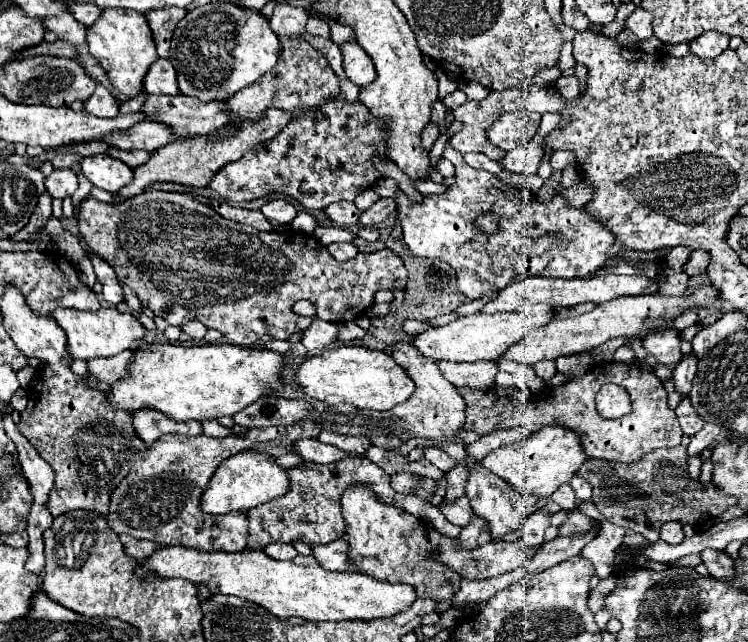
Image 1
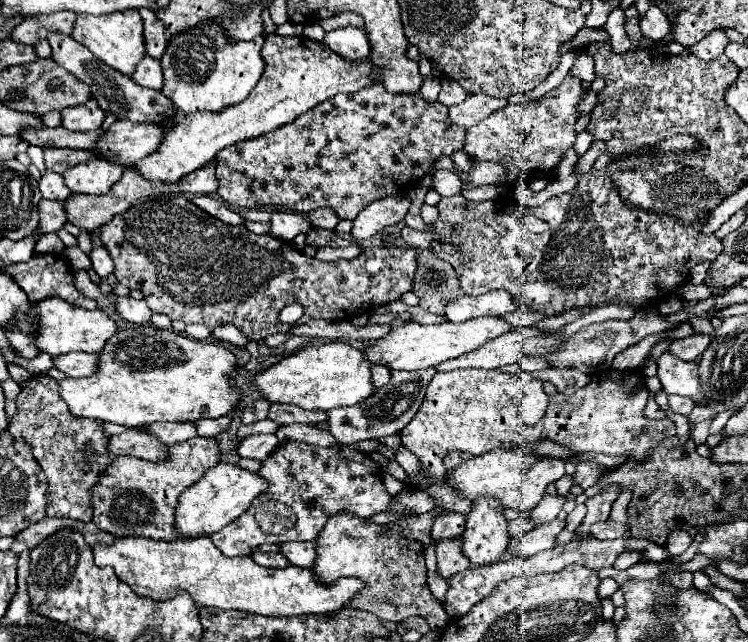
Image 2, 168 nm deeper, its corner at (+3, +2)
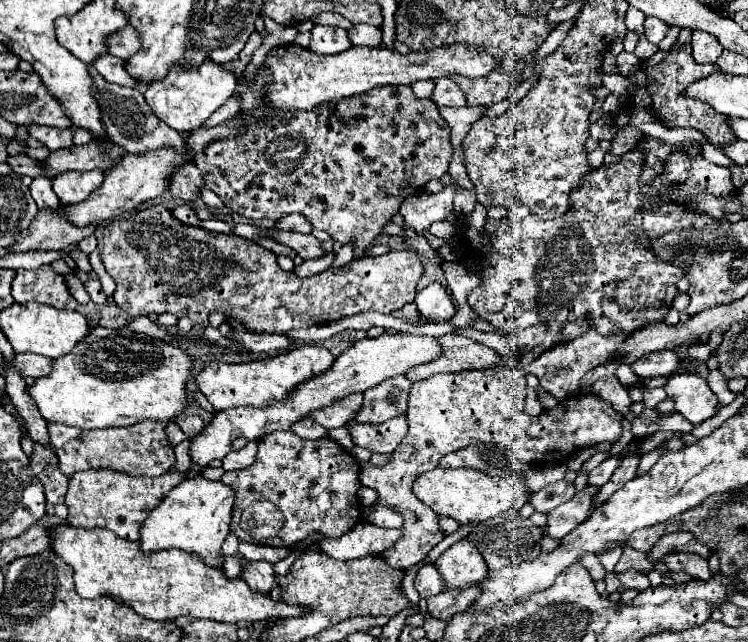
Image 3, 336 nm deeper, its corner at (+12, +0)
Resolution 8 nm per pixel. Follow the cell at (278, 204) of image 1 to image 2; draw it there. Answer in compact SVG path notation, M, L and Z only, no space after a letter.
M273 211L271 217L271 235L285 239L285 241L293 241L299 233L309 233L311 225L309 221L295 211Z

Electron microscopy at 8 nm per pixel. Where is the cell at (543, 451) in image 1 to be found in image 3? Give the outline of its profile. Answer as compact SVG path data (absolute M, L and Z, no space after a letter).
M442 467L422 473L418 481L414 481L412 493L424 505L434 509L434 513L438 513L440 517L452 517L460 525L496 517L506 509L522 509L522 505L530 497L530 491L524 487L520 477L492 479L474 469L442 469Z

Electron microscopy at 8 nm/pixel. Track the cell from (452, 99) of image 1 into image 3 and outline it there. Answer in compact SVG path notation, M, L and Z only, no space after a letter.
M442 77L440 81L436 81L436 89L434 89L432 101L434 101L436 105L448 105L448 107L464 107L464 105L466 105L464 93L462 93L460 87L458 87L452 79L448 79L448 77Z

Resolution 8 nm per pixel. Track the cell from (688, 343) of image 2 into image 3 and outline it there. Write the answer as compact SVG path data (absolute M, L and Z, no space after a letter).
M658 351L658 353L648 353L648 357L642 357L632 365L632 371L636 377L650 379L650 377L666 377L678 367L680 359L674 351Z

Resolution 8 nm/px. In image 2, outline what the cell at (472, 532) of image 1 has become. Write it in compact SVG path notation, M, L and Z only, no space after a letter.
M461 537L457 539L441 539L435 543L437 567L443 577L451 577L459 571L469 569L469 559L461 555Z

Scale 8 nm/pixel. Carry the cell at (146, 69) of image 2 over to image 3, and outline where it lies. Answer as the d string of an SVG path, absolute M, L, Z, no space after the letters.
M104 55L104 57L96 57L96 61L92 63L94 69L108 81L108 83L118 83L118 85L126 85L126 87L140 87L124 69L124 61L120 57L114 55Z

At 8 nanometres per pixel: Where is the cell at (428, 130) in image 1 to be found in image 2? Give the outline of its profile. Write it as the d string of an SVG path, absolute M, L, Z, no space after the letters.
M371 85L353 95L335 95L333 99L327 99L325 103L321 103L321 107L315 107L313 111L307 111L305 115L301 115L301 119L295 119L293 123L289 123L289 127L279 127L277 131L271 131L269 135L261 135L261 139L241 141L241 143L235 143L233 147L225 147L223 151L219 151L217 153L217 179L219 179L217 195L229 205L239 205L239 207L249 207L249 209L257 207L257 205L283 205L283 207L299 211L299 213L309 213L319 207L331 207L331 209L335 209L335 213L341 219L353 221L365 205L369 205L375 199L401 193L405 187L415 185L425 173L431 171L431 167L439 155L451 155L451 153L463 149L463 145L465 145L465 129L461 129L449 121L445 105L427 103L421 99L419 93L417 95L393 95L393 93L387 93L381 85Z

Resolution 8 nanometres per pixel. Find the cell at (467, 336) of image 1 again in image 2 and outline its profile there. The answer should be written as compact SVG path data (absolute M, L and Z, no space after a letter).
M477 317L469 319L465 323L441 323L441 325L419 325L419 323L403 323L391 329L389 335L375 341L367 351L367 359L371 363L387 363L391 369L427 369L437 367L437 363L443 363L447 359L455 359L463 353L469 353L489 339L495 339L499 335L505 335L513 329L511 323L507 323L503 317Z

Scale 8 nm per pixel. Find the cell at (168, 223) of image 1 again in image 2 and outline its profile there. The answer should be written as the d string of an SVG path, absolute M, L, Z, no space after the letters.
M183 195L141 201L129 211L115 215L109 223L105 223L105 227L99 227L97 233L115 263L113 273L117 281L129 289L139 289L153 313L163 313L171 321L179 319L183 323L201 323L209 331L229 323L235 325L247 339L255 341L273 333L287 333L291 329L291 325L283 325L279 321L279 311L293 301L305 307L305 315L295 325L315 319L349 321L361 313L369 313L371 309L407 293L413 285L413 273L417 267L417 251L399 247L371 247L363 249L361 255L349 261L321 261L297 251L291 243L273 235L255 235L245 225L227 225L199 209Z

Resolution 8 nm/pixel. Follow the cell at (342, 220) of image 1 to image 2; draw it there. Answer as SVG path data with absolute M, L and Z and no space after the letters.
M319 207L315 211L309 213L309 221L313 223L313 227L319 227L319 229L335 229L339 219L337 215L333 215L333 209L331 207Z

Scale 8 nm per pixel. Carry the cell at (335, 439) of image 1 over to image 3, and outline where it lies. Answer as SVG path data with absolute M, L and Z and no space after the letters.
M398 375L364 391L364 405L358 417L350 425L354 423L378 425L396 415L406 415L406 401L410 387L412 381L408 381L404 375Z

